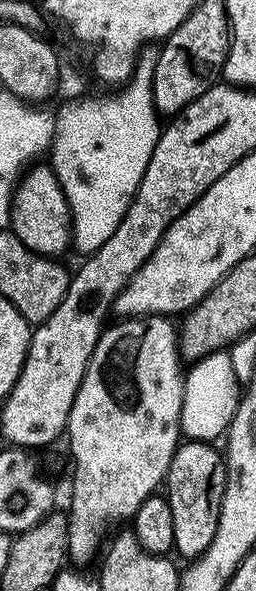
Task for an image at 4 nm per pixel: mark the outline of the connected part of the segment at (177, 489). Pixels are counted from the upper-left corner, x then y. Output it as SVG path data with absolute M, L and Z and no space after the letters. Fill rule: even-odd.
M186 441L178 448L174 455L174 460L170 466L168 476L168 498L172 517L174 518L174 545L177 554L182 554L186 561L195 561L212 545L216 537L217 527L220 525L221 507L224 501L226 487L226 460L221 450L217 451L217 446L206 441Z

